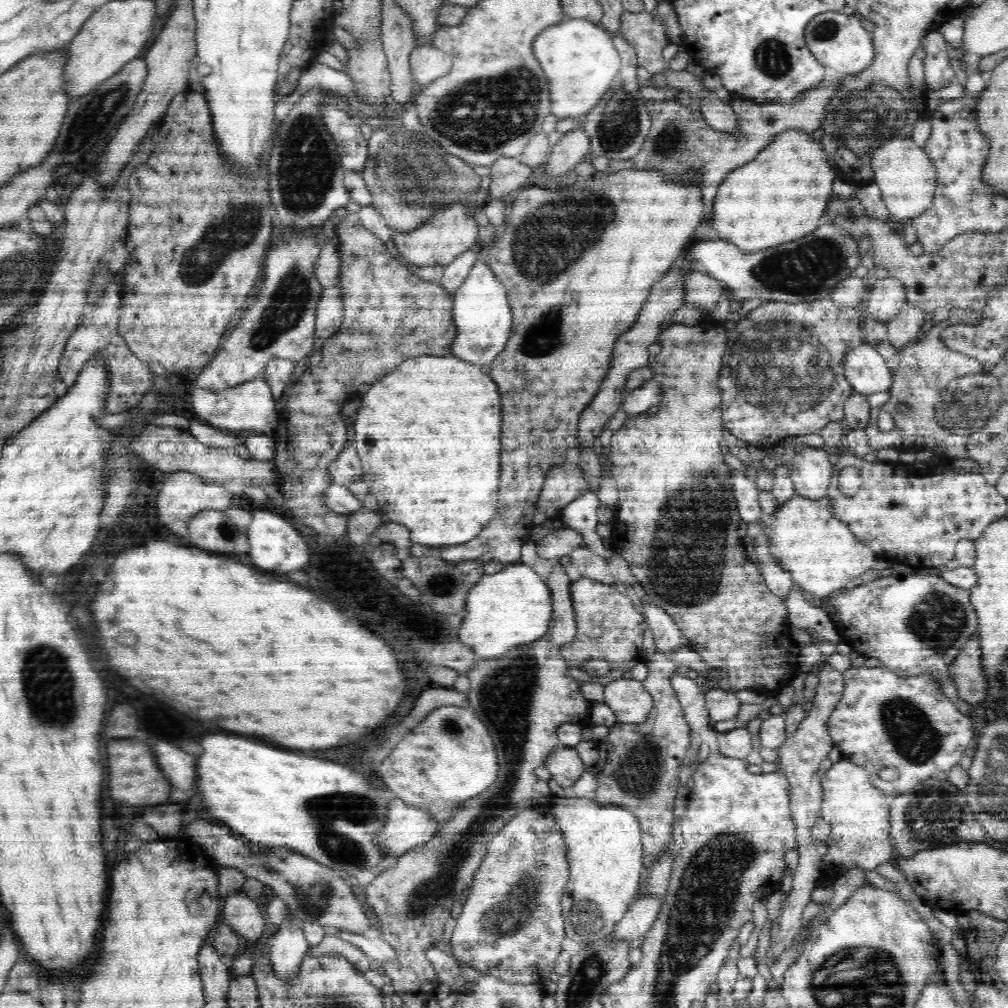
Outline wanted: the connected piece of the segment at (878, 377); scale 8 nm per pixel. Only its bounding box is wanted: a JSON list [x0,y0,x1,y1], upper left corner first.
[843,342,893,396]

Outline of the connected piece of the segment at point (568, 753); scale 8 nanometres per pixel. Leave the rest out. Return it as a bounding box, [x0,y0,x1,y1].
[544,747,584,791]

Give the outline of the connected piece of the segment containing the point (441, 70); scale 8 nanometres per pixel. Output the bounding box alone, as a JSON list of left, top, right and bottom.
[409,44,454,85]

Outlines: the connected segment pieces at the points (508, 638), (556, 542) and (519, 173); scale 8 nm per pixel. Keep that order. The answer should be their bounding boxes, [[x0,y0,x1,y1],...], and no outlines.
[[457,561,552,660],[535,527,584,561],[488,156,535,201]]

